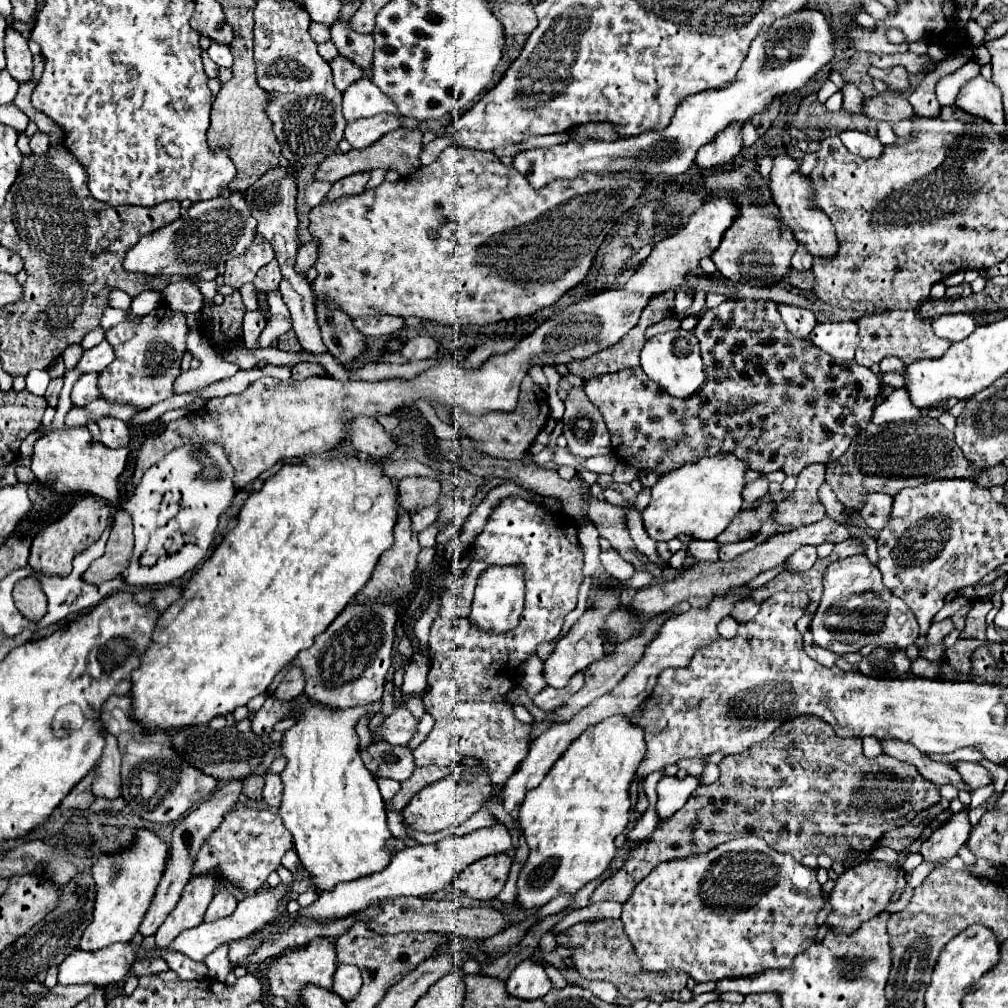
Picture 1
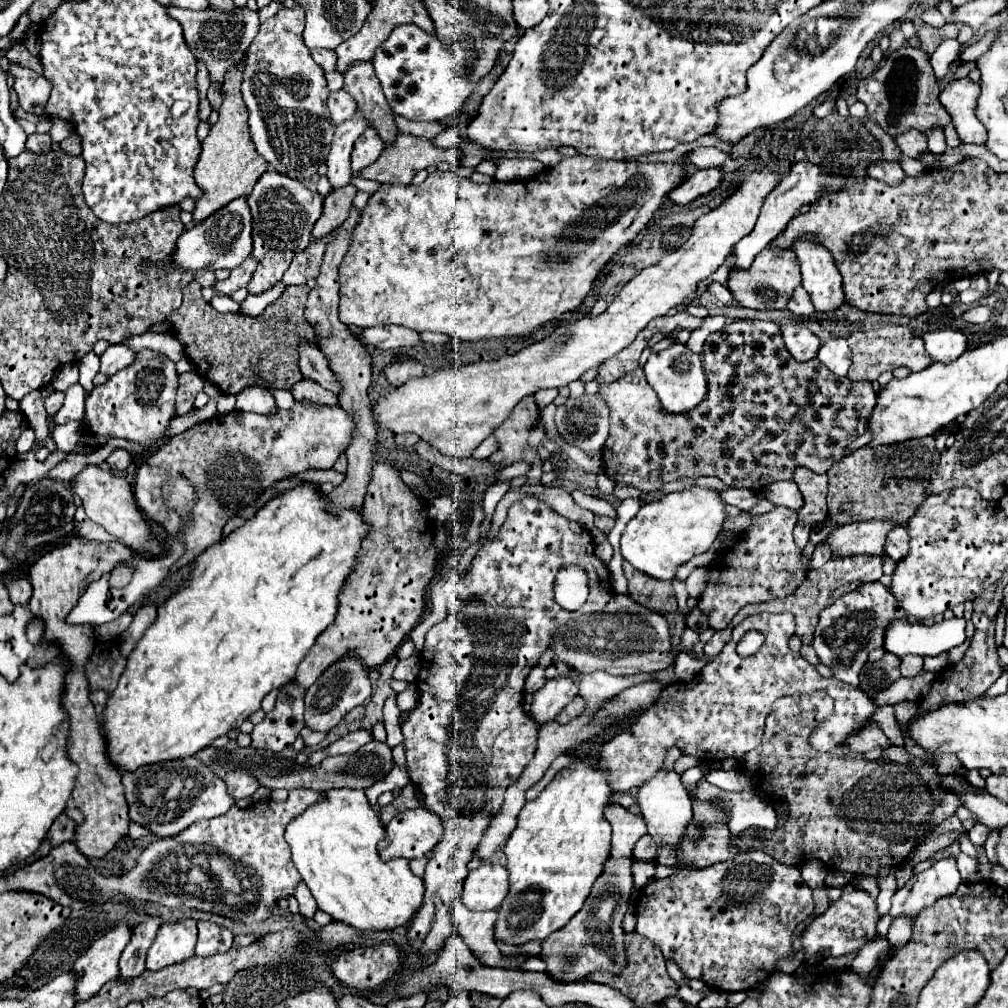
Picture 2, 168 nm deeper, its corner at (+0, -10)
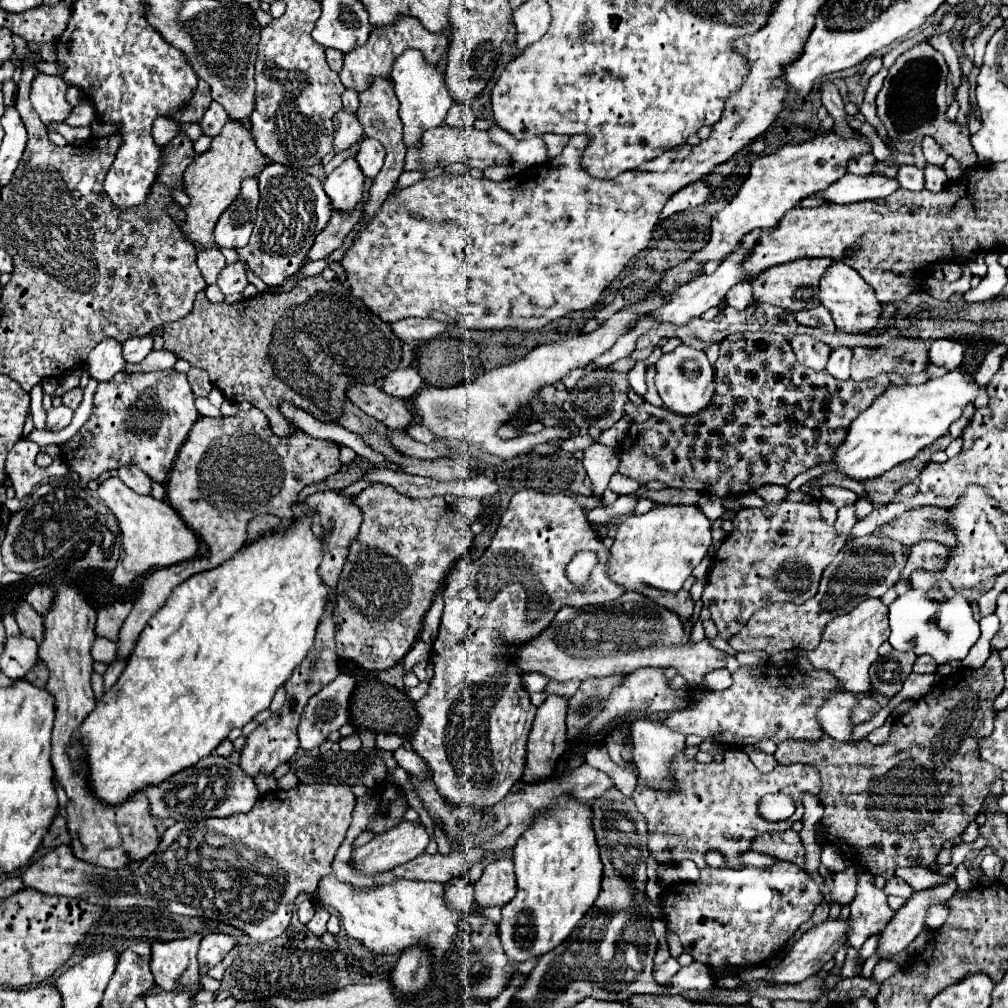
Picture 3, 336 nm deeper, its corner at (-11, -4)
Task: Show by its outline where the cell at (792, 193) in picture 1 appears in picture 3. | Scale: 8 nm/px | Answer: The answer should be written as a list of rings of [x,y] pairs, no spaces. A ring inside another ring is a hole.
[[[833,262],[831,268],[827,268],[819,286],[819,300],[833,314],[837,330],[845,334],[867,334],[869,330],[879,326],[877,320],[881,316],[881,302],[875,298],[865,280],[847,264]]]

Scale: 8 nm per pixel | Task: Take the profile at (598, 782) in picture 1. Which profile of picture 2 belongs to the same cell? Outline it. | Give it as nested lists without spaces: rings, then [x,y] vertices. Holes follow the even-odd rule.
[[[574,756],[570,766],[560,770],[540,796],[526,802],[520,810],[518,824],[504,846],[510,892],[498,910],[496,940],[526,944],[548,938],[548,934],[560,930],[580,910],[592,884],[604,872],[612,836],[604,810],[612,804],[614,792],[608,782],[610,772],[598,768],[596,762],[600,758]]]

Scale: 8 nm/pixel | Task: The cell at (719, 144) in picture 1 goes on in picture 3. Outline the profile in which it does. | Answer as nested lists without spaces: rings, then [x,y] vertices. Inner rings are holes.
[[[701,180],[701,182],[695,182],[695,184],[687,186],[687,188],[681,188],[681,190],[679,190],[675,196],[671,196],[669,202],[663,206],[663,212],[659,214],[661,222],[667,220],[669,216],[673,216],[675,212],[687,210],[689,206],[695,208],[695,206],[705,204],[707,198],[709,198],[709,194],[711,194],[711,188],[709,188],[707,182],[703,182],[703,180]]]

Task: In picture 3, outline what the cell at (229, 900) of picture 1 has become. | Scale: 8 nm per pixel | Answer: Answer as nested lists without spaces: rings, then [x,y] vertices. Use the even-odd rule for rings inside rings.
[[[207,934],[207,936],[203,936],[201,946],[199,946],[199,954],[197,954],[201,972],[205,974],[213,966],[217,966],[225,958],[225,954],[231,952],[235,942],[237,940],[229,934]]]

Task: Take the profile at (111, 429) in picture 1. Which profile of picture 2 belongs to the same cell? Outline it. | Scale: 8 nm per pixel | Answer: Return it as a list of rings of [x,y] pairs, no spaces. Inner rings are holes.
[[[116,448],[110,456],[108,456],[108,460],[106,460],[112,468],[116,468],[116,470],[126,470],[128,468],[128,462],[130,462],[130,454],[128,454],[128,450],[124,450],[124,448]]]

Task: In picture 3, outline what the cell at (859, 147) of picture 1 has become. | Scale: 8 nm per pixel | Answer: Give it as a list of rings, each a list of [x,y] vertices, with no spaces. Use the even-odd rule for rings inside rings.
[[[901,166],[899,168],[899,174],[897,174],[897,180],[903,188],[907,190],[913,190],[913,192],[919,192],[923,190],[925,186],[925,176],[923,176],[923,170],[919,170],[917,166]]]

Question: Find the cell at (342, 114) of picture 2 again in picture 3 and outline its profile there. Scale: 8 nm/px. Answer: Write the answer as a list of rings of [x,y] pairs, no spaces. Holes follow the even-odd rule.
[[[339,110],[335,114],[333,120],[333,152],[343,152],[347,148],[351,148],[361,136],[363,136],[363,128],[357,120],[355,114],[347,114],[343,110]]]

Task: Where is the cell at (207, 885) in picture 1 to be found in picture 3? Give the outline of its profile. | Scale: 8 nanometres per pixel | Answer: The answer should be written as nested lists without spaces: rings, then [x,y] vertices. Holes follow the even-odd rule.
[[[201,934],[187,940],[151,944],[151,972],[161,990],[183,992],[183,988],[201,988],[201,972],[197,964]]]

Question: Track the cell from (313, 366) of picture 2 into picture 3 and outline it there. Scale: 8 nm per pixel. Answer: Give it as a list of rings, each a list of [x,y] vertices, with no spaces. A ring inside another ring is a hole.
[[[375,384],[349,388],[347,398],[371,418],[383,422],[389,430],[407,430],[413,422],[413,414],[407,402],[387,396]]]

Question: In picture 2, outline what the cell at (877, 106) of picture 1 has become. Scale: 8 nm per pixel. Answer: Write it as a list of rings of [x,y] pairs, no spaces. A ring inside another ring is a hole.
[[[908,130],[904,134],[898,134],[894,138],[896,146],[902,150],[904,156],[910,156],[910,158],[916,158],[918,154],[926,152],[928,150],[928,144],[926,144],[926,138],[924,134],[920,134],[918,130]]]

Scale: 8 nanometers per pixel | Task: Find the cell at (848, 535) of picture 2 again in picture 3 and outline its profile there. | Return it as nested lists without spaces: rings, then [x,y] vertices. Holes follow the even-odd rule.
[[[923,506],[915,508],[913,512],[905,512],[891,524],[879,526],[877,534],[899,540],[905,546],[913,546],[921,540],[937,540],[939,544],[951,548],[951,544],[955,544],[955,536],[951,536],[943,524],[947,524],[945,508]]]

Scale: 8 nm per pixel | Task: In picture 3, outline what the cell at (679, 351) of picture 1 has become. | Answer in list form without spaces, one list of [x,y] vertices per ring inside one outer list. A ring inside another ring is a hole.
[[[677,346],[671,354],[663,354],[659,362],[655,364],[657,374],[655,374],[655,388],[665,404],[675,414],[683,416],[693,416],[699,410],[707,408],[715,394],[715,382],[713,382],[713,368],[705,356],[705,352],[699,352],[689,346]]]

